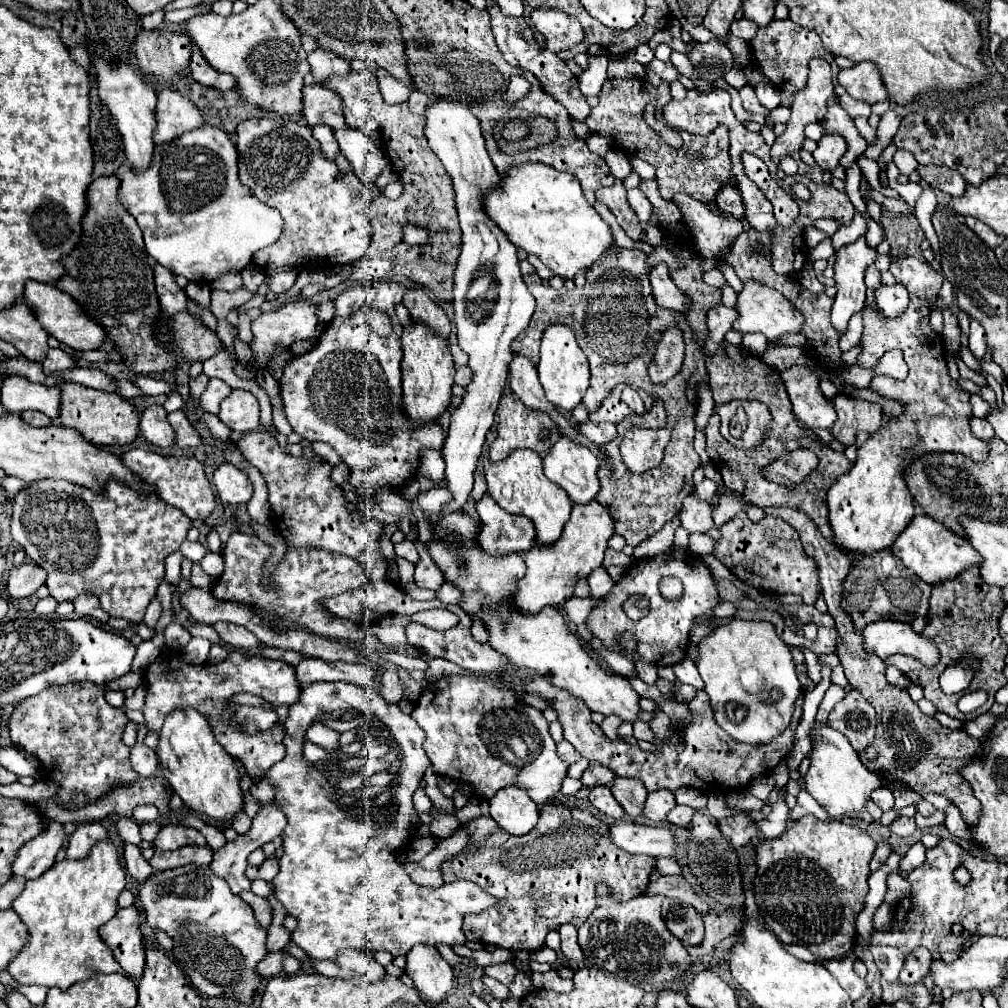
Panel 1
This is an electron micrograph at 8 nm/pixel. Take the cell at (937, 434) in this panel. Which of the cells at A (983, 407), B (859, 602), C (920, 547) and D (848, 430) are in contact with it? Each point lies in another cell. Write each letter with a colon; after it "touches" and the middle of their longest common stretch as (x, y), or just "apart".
A: touches (970, 406)
B: touches (877, 552)
C: touches (901, 532)
D: touches (879, 428)

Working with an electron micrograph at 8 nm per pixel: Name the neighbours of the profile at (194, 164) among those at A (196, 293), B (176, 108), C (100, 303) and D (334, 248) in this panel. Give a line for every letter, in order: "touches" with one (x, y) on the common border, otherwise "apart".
A: touches (199, 282)
B: touches (180, 135)
C: touches (135, 221)
D: touches (259, 201)

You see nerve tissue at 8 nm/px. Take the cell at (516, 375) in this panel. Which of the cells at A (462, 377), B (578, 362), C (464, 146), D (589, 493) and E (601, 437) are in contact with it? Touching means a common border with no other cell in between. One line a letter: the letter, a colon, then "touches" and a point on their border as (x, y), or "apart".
A: apart
B: touches (542, 389)
C: touches (508, 367)
D: touches (585, 447)
E: touches (589, 438)

